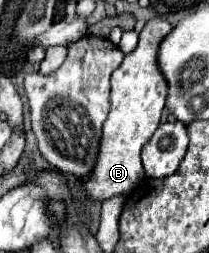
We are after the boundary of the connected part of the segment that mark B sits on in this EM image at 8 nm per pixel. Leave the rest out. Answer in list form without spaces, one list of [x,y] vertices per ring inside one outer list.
[[[163,17],[147,21],[135,51],[125,55],[121,67],[111,75],[111,111],[103,125],[99,161],[89,181],[83,181],[83,191],[87,191],[87,195],[95,201],[105,201],[115,195],[129,195],[145,179],[141,149],[159,127],[169,91],[169,85],[157,65],[157,49],[171,29],[173,25]]]

